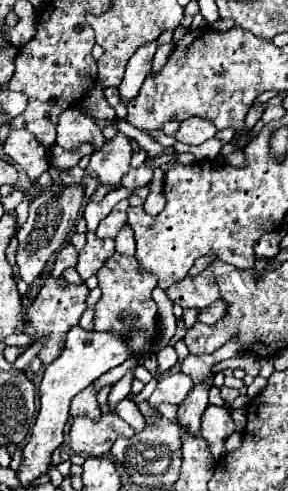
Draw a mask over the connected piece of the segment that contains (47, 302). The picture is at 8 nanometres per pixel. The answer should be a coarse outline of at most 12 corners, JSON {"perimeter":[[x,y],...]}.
{"perimeter":[[48,277],[26,321],[44,339],[38,359],[50,365],[66,333],[86,311],[86,283]]}

